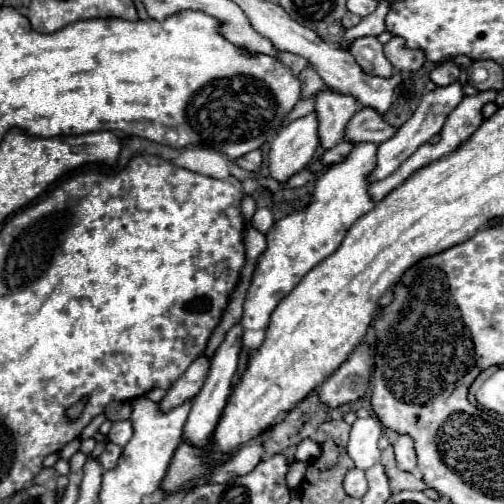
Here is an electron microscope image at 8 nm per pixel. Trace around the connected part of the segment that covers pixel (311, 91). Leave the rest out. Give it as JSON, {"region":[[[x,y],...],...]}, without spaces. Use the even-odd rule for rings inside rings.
{"region":[[[305,67],[305,69],[299,73],[299,81],[301,81],[301,99],[315,97],[317,91],[323,89],[321,77],[319,77],[311,67]]]}

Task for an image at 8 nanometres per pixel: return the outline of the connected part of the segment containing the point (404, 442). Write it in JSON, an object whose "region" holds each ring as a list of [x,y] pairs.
{"region":[[[399,435],[399,439],[395,441],[395,461],[397,467],[401,471],[415,471],[417,469],[417,457],[415,457],[415,449],[413,449],[413,441],[407,435]]]}

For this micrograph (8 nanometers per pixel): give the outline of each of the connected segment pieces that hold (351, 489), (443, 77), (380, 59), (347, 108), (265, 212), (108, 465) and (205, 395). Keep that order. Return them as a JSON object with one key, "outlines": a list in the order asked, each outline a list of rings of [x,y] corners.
{"outlines":[[[[351,469],[345,477],[345,491],[351,497],[363,497],[367,493],[367,479],[361,469]]],[[[445,61],[441,65],[437,65],[431,73],[431,81],[437,85],[437,87],[447,87],[447,85],[453,85],[455,81],[459,79],[459,67],[453,65],[451,61]]],[[[359,37],[353,41],[349,51],[363,73],[371,73],[383,79],[393,77],[393,65],[383,55],[383,45],[377,41],[377,37]]],[[[325,89],[315,99],[315,113],[319,119],[319,139],[325,149],[335,147],[349,119],[361,109],[355,97],[347,93],[335,93],[333,89]]],[[[257,209],[257,213],[255,213],[253,219],[251,219],[251,225],[253,225],[255,229],[259,229],[261,233],[267,233],[269,227],[273,225],[273,215],[271,215],[271,211],[269,211],[269,209]]],[[[109,443],[107,445],[107,449],[99,455],[99,463],[103,465],[103,469],[115,469],[115,465],[117,465],[117,461],[119,461],[119,457],[121,457],[121,447],[119,445],[115,445],[115,443]]],[[[233,325],[223,343],[219,345],[219,349],[215,351],[213,359],[211,359],[211,365],[209,365],[209,373],[207,373],[207,379],[205,379],[205,385],[201,387],[201,391],[193,397],[191,401],[191,411],[189,411],[189,419],[183,427],[183,439],[191,441],[193,445],[197,447],[203,447],[209,443],[211,435],[213,435],[213,429],[221,417],[221,411],[227,403],[227,397],[231,393],[231,383],[233,383],[233,375],[237,371],[237,363],[239,363],[239,355],[241,355],[241,339],[243,339],[243,329],[241,325]]]]}

